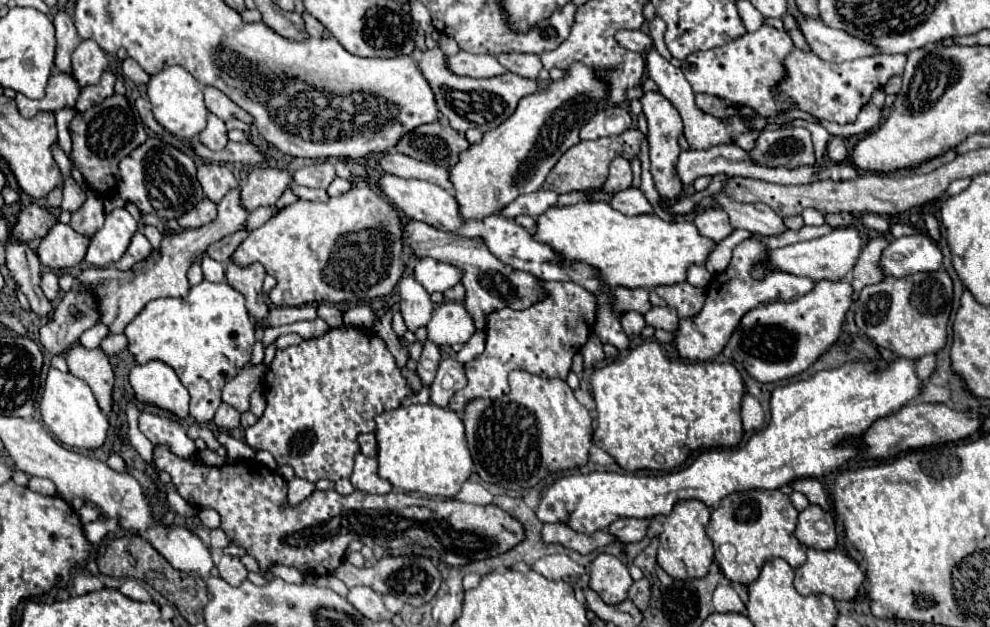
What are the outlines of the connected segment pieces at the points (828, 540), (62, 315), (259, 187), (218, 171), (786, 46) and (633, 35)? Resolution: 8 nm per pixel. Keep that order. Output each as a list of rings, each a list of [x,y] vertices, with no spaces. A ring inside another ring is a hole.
[[[810,504],[806,510],[800,512],[794,534],[806,548],[816,548],[816,550],[836,548],[834,516],[832,512],[826,512],[816,504]],[[822,522],[826,522],[826,528],[822,526]]]
[[[72,288],[40,328],[40,342],[50,354],[68,352],[80,334],[98,322],[96,300],[84,288]]]
[[[272,166],[256,168],[252,174],[248,174],[246,182],[240,184],[240,204],[248,212],[254,212],[260,206],[270,206],[282,196],[290,180],[292,176],[284,170]]]
[[[212,162],[198,168],[198,182],[202,184],[204,196],[216,204],[224,198],[224,194],[228,194],[228,190],[238,188],[238,182],[228,168]]]
[[[762,26],[758,32],[746,32],[744,36],[712,48],[692,52],[682,62],[682,72],[686,80],[692,84],[694,92],[706,92],[720,98],[726,98],[738,106],[750,106],[760,116],[776,116],[776,112],[784,106],[792,106],[792,102],[774,100],[772,88],[782,80],[784,68],[782,60],[788,52],[794,50],[794,44],[786,32],[778,32],[776,28]]]
[[[620,30],[616,32],[616,40],[620,46],[638,52],[638,54],[646,54],[648,50],[652,50],[652,38],[648,38],[648,34],[640,32],[640,30]]]

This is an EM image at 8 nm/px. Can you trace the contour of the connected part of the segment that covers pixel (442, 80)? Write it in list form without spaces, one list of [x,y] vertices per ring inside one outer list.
[[[440,48],[426,50],[426,52],[414,50],[414,58],[420,64],[420,70],[422,70],[426,82],[432,86],[440,114],[444,118],[448,118],[450,126],[458,132],[466,132],[468,128],[476,128],[480,132],[494,130],[496,126],[500,126],[502,122],[506,122],[514,114],[520,98],[538,92],[536,80],[522,78],[522,76],[512,74],[512,72],[506,72],[506,74],[496,76],[496,78],[480,78],[480,80],[456,76],[448,70],[446,56]]]

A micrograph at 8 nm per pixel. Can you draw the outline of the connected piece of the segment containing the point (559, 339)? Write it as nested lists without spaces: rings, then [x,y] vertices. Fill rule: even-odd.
[[[540,280],[538,284],[544,292],[544,298],[540,302],[524,310],[502,308],[486,316],[486,348],[478,358],[464,364],[468,384],[452,396],[452,402],[448,404],[450,410],[464,412],[466,404],[474,398],[500,398],[508,394],[510,370],[526,370],[546,380],[550,378],[564,380],[568,376],[572,366],[572,356],[580,350],[580,346],[584,346],[584,342],[588,340],[588,334],[592,332],[592,326],[596,324],[596,294],[588,294],[588,290],[584,290],[582,286],[576,286],[576,282],[542,282]]]

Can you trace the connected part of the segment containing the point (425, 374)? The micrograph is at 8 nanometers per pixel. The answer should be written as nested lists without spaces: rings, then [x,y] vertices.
[[[426,342],[424,350],[422,350],[422,356],[420,356],[420,362],[418,362],[418,370],[416,370],[416,374],[422,380],[422,386],[430,386],[432,384],[432,380],[436,376],[436,370],[438,370],[438,364],[440,364],[438,346],[432,344],[432,342]]]

